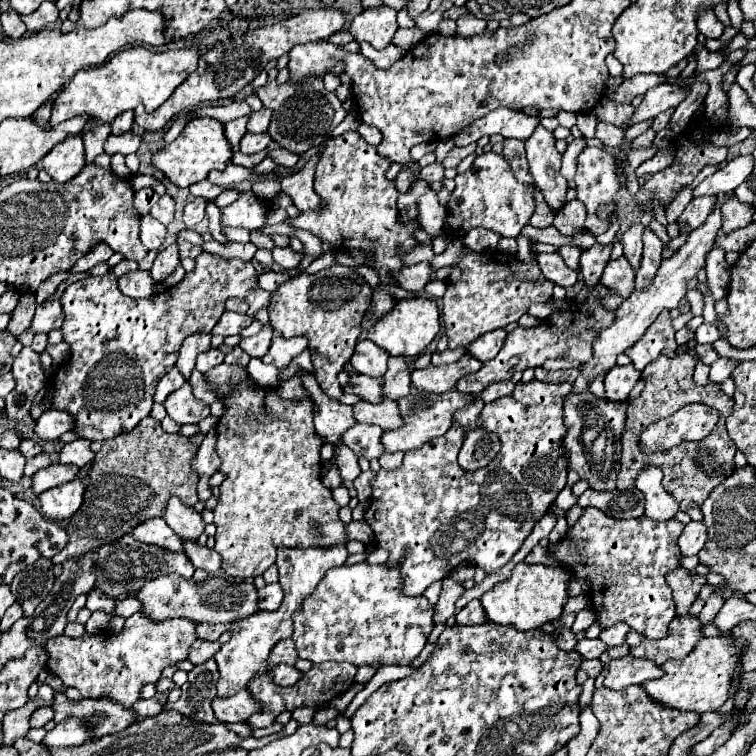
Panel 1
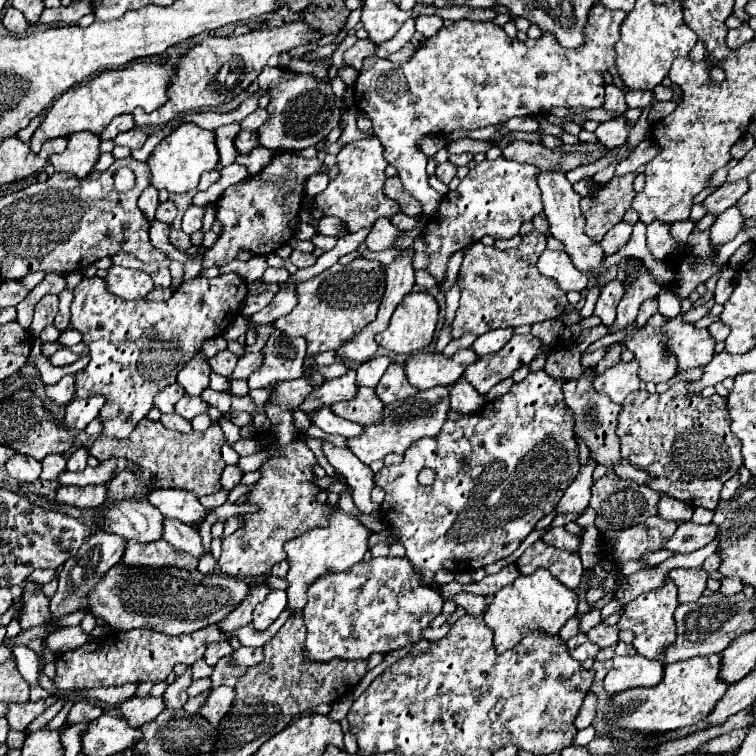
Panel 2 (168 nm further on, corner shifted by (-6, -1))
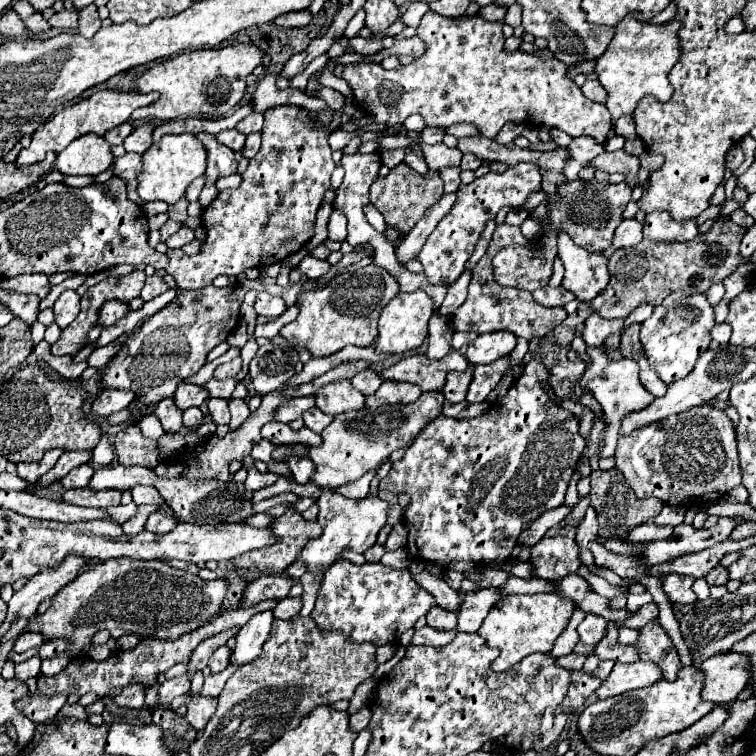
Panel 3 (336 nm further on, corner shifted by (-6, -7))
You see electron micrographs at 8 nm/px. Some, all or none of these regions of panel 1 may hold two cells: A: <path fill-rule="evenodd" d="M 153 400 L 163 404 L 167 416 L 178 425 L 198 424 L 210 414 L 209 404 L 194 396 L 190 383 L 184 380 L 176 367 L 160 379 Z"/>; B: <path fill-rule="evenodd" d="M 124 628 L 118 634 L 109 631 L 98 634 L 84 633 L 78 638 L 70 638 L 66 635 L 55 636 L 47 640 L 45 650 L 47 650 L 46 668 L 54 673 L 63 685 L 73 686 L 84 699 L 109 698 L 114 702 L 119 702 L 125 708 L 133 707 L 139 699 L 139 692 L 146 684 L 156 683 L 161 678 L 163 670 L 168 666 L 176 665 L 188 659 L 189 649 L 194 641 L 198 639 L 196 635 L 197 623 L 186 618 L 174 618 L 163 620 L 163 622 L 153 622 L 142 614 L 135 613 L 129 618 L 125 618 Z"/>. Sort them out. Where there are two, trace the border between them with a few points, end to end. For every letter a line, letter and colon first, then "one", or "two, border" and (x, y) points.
A: two, border (185, 383), (172, 391), (165, 398), (163, 404)
B: one

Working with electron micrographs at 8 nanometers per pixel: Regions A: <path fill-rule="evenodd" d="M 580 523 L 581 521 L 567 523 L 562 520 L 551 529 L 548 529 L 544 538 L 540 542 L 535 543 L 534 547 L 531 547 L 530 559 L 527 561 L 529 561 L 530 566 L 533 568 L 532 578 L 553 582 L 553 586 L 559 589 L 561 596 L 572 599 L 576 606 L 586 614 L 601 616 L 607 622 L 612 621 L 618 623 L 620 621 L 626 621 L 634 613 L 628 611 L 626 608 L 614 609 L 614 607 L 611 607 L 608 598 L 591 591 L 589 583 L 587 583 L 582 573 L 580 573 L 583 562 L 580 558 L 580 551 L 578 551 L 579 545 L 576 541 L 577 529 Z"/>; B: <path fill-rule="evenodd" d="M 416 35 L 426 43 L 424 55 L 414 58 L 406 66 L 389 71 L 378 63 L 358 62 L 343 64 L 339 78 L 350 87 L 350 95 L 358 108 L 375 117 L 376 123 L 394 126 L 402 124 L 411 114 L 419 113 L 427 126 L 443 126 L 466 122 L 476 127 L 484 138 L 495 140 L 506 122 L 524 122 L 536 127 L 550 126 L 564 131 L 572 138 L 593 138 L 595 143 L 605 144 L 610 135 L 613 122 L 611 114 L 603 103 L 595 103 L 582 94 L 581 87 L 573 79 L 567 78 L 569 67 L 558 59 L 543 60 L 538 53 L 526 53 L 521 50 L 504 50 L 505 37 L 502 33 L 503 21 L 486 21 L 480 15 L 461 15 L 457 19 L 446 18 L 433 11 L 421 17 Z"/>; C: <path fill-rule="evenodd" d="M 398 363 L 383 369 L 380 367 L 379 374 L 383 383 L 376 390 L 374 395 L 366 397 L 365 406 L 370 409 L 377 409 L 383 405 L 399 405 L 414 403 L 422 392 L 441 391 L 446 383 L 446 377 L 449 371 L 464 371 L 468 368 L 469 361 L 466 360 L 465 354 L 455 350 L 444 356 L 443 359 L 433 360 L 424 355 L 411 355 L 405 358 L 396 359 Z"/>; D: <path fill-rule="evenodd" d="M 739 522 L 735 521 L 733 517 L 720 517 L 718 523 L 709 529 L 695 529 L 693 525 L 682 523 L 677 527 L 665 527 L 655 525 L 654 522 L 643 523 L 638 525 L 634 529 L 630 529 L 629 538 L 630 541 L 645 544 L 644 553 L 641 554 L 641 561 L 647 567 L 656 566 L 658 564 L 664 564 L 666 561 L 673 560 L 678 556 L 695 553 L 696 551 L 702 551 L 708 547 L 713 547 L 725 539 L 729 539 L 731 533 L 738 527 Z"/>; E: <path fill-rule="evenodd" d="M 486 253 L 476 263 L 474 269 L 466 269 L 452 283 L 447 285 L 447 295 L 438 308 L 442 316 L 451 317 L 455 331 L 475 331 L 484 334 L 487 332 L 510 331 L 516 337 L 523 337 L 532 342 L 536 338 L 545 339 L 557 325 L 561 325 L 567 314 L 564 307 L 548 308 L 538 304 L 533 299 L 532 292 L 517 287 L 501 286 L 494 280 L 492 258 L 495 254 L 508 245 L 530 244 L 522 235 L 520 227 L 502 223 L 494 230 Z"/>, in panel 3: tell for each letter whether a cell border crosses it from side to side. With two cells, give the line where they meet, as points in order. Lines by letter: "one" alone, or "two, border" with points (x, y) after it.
A: two, border (579, 573), (566, 574), (553, 582)
B: one
C: two, border (383, 380), (412, 382), (423, 391)
D: two, border (675, 527), (667, 538), (646, 541), (644, 543)
E: two, border (471, 270), (470, 280), (466, 287), (466, 295), (450, 316)

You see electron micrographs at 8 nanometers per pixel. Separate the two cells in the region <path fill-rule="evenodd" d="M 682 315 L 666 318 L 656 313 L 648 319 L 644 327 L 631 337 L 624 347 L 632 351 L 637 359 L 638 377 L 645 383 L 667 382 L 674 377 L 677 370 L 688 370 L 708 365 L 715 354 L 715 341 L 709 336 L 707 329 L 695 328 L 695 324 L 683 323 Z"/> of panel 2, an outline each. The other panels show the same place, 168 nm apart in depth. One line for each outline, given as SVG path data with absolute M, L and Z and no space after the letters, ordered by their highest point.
M662 313L652 315L635 337L625 343L624 347L634 353L639 367L638 377L645 383L667 382L678 370L677 358L667 348L668 338L663 331L666 322Z
M682 315L667 318L663 331L667 334L667 348L676 356L678 370L708 365L715 354L715 341L707 329L695 328L695 324L683 323Z

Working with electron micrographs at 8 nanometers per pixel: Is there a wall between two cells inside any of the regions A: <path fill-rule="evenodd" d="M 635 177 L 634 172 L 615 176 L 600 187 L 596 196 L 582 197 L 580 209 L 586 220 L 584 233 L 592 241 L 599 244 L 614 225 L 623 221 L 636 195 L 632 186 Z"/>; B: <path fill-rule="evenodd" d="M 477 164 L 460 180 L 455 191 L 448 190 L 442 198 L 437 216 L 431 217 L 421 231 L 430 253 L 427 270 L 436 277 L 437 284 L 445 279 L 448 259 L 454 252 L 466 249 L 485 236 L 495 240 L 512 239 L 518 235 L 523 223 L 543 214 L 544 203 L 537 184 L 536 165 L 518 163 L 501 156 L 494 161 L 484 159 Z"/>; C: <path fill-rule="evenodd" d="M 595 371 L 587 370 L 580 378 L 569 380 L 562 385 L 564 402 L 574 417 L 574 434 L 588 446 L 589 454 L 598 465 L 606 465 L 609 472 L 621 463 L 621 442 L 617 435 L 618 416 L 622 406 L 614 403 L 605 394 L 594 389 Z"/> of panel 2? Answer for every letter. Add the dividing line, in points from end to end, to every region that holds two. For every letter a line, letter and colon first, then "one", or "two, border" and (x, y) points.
A: one
B: one
C: one

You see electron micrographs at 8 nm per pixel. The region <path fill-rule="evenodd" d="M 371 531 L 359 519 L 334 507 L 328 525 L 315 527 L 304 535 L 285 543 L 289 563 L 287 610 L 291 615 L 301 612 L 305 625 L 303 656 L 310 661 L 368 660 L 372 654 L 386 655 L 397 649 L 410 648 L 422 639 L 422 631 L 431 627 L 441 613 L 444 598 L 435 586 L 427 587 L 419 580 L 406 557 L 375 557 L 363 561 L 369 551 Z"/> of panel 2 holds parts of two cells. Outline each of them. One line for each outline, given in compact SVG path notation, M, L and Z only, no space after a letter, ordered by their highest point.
M334 507L334 513L329 516L328 525L315 527L304 535L287 541L285 553L287 553L289 571L285 578L288 580L287 610L290 614L303 612L305 602L307 602L308 588L314 581L330 573L346 571L356 563L363 561L366 551L369 551L370 535L371 531L360 523L359 519Z
M375 557L360 561L340 573L330 573L314 581L308 588L303 609L305 641L303 656L310 661L368 660L372 654L386 655L397 649L410 648L422 639L422 631L431 627L441 613L444 598L435 586L427 587L419 580L406 557Z

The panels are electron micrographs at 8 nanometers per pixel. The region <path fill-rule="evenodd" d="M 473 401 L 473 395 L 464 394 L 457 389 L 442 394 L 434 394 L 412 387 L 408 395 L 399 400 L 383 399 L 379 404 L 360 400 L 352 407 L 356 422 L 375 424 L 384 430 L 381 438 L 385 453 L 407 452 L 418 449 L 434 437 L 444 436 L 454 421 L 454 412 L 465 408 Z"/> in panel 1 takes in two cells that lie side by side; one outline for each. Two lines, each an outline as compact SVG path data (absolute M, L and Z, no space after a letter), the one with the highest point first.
M412 387L408 395L397 400L397 406L403 420L401 428L386 430L381 438L385 453L407 452L418 449L434 437L444 436L454 421L454 412L465 408L473 401L473 395L464 394L457 389L442 394L434 394Z
M383 399L379 404L360 400L352 407L356 422L361 424L375 424L382 430L401 428L403 420L399 412L397 401Z

